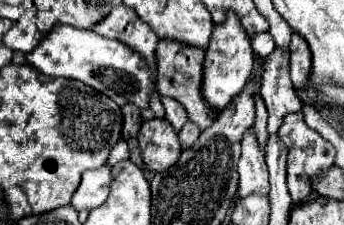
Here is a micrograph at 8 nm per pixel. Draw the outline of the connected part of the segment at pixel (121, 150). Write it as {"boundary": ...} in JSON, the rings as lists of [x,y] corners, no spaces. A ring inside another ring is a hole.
{"boundary":[[[120,139],[118,141],[118,145],[110,151],[110,157],[108,157],[108,165],[112,167],[112,165],[116,165],[116,163],[120,163],[120,161],[126,161],[130,157],[130,151],[128,151],[128,145],[126,145],[126,141],[124,139]]]}

